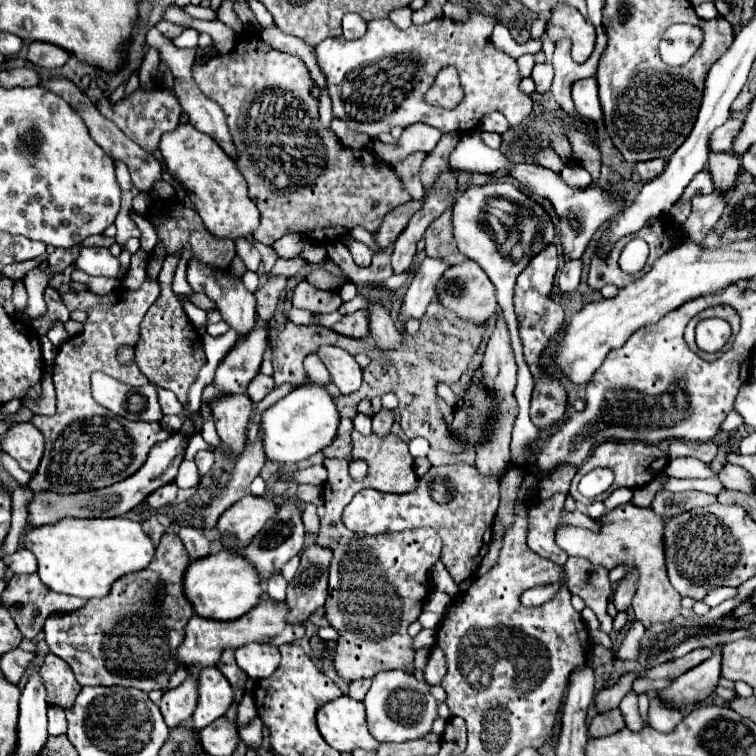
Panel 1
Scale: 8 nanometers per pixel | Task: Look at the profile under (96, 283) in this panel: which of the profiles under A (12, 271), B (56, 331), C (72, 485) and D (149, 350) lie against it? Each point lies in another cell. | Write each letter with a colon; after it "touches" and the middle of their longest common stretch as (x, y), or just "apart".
A: apart
B: apart
C: touches (104, 294)
D: apart

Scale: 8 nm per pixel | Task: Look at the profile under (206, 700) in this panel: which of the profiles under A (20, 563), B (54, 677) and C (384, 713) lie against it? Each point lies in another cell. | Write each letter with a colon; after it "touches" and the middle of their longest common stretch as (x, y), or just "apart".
A: apart
B: apart
C: apart

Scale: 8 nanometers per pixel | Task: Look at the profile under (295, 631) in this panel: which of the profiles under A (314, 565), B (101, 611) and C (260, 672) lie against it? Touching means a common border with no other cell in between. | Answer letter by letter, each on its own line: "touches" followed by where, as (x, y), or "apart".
A: touches (286, 615)
B: touches (182, 640)
C: touches (258, 642)

